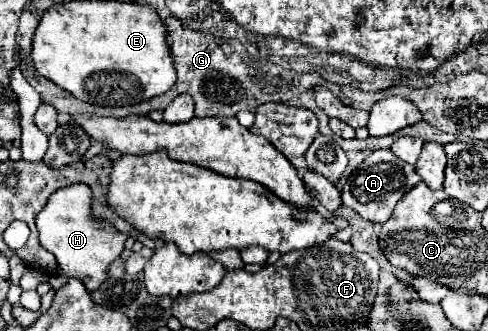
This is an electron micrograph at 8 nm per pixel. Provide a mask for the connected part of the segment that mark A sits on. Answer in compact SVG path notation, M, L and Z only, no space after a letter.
M379 149L375 153L371 153L349 177L347 183L341 189L343 195L343 205L355 209L363 219L371 221L371 223L385 223L397 201L417 183L421 181L421 177L417 175L413 165L403 163L401 159L397 159L395 155L391 155L389 149Z

